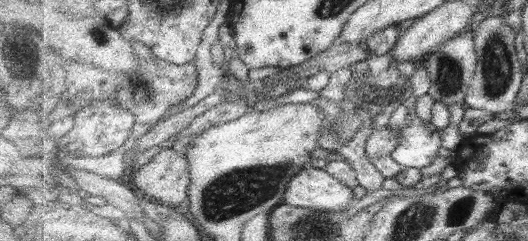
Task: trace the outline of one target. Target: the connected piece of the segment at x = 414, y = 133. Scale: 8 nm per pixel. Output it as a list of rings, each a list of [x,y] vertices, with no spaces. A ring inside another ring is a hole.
[[[414,96],[406,98],[394,110],[388,122],[388,127],[400,129],[403,140],[392,157],[406,169],[430,166],[442,148],[442,131],[432,122],[416,116],[415,106]]]

